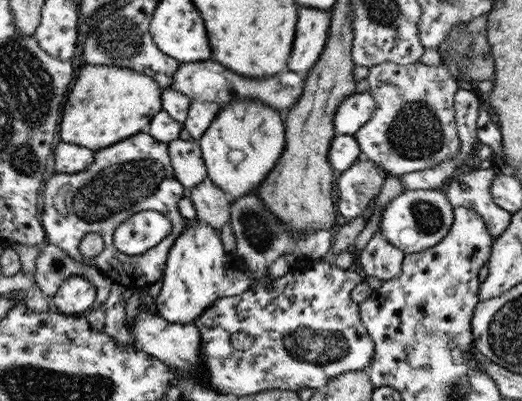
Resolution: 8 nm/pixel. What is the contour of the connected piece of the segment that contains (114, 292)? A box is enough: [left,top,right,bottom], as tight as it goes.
[102,283,135,347]

